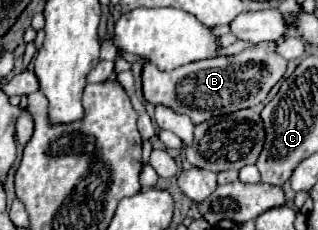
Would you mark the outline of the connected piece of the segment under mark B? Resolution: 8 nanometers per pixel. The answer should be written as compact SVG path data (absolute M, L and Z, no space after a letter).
M262 42L260 46L238 56L198 60L170 72L162 72L152 62L144 62L144 98L154 106L166 106L178 114L188 114L194 124L202 124L212 116L220 116L224 112L230 114L242 108L256 106L268 96L270 88L282 78L286 70L286 60L274 52L274 46L274 42Z

